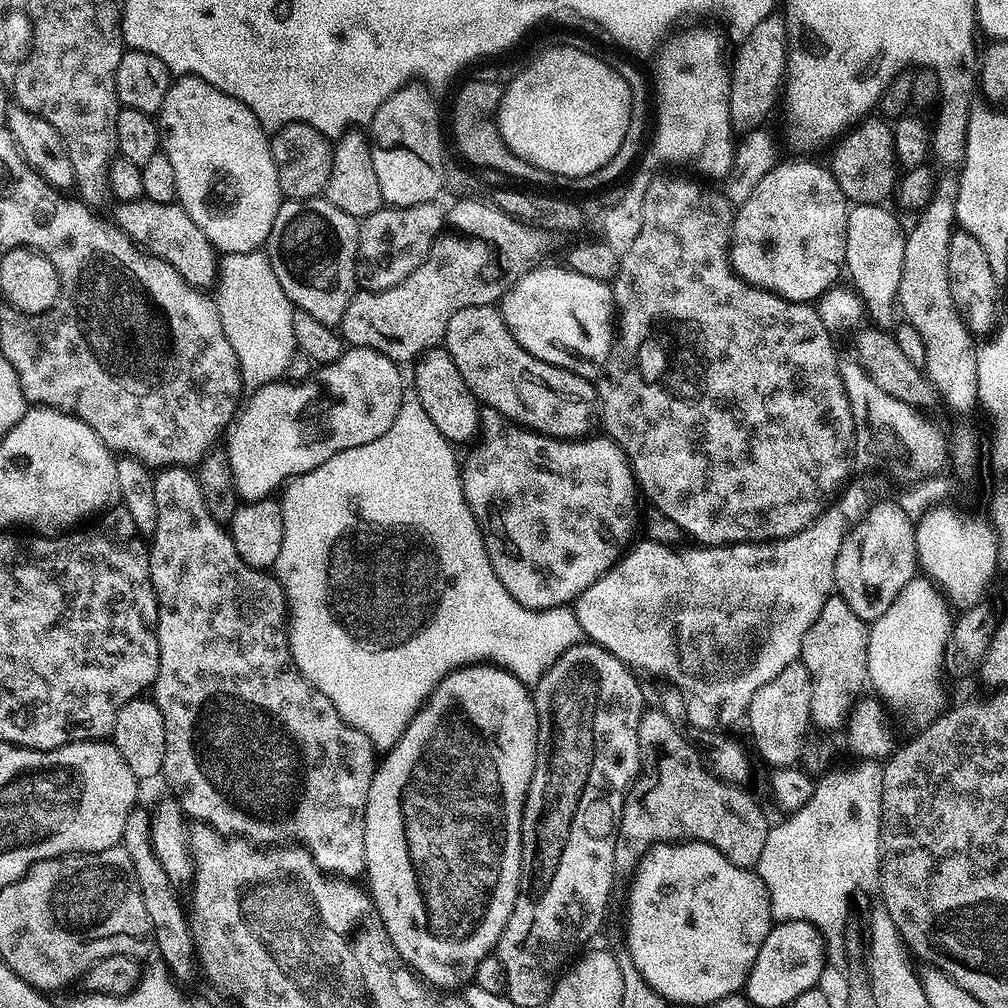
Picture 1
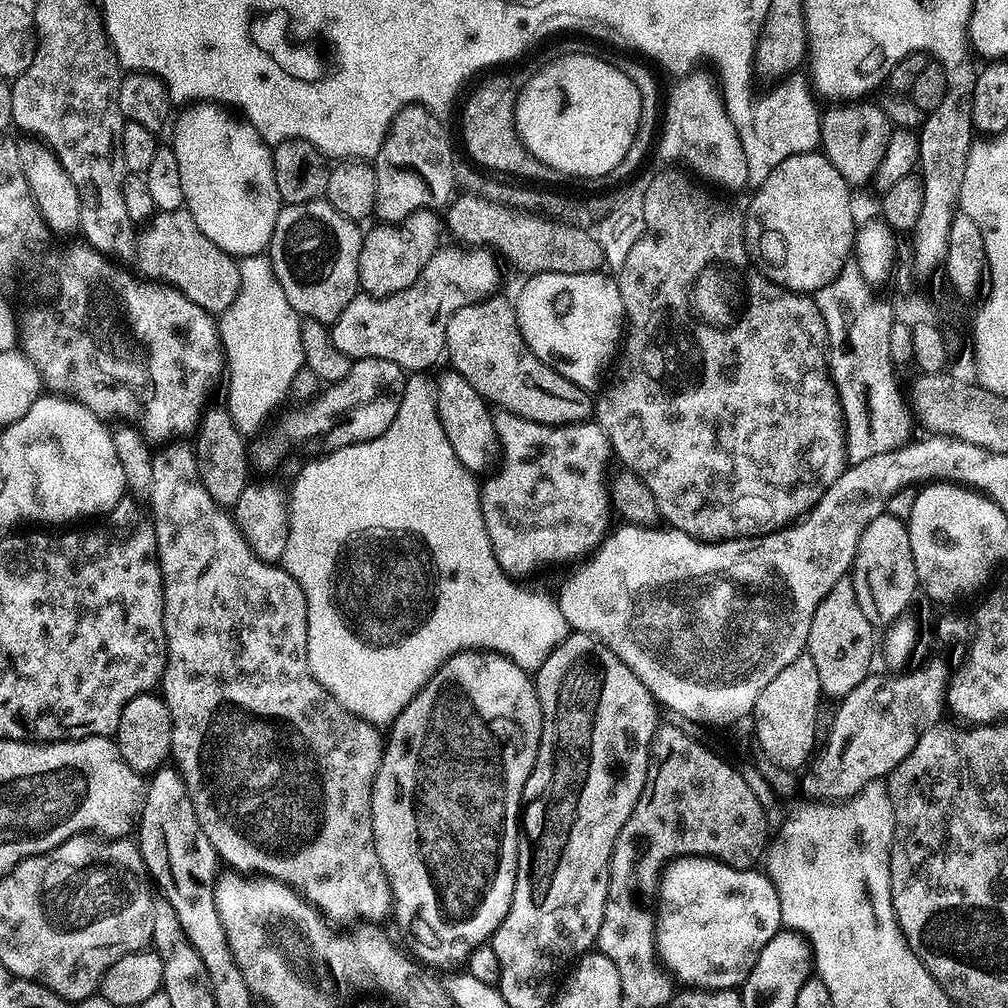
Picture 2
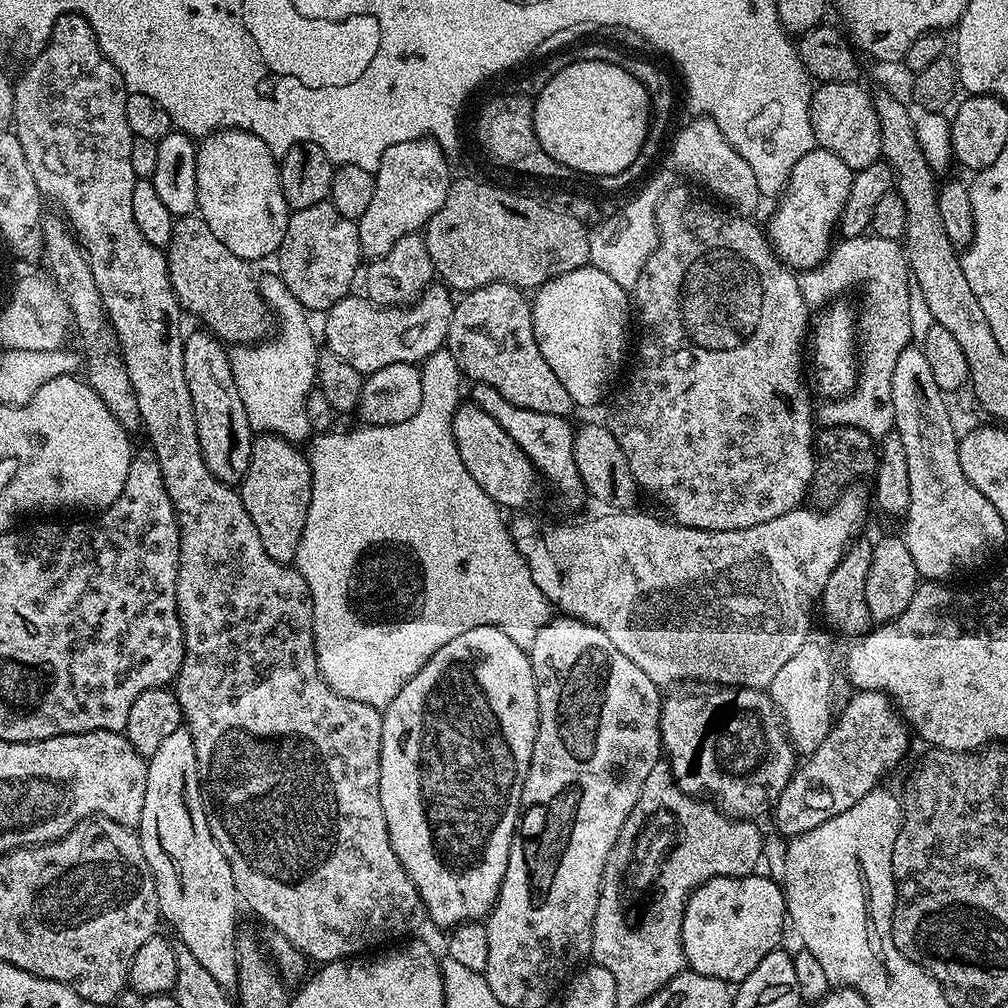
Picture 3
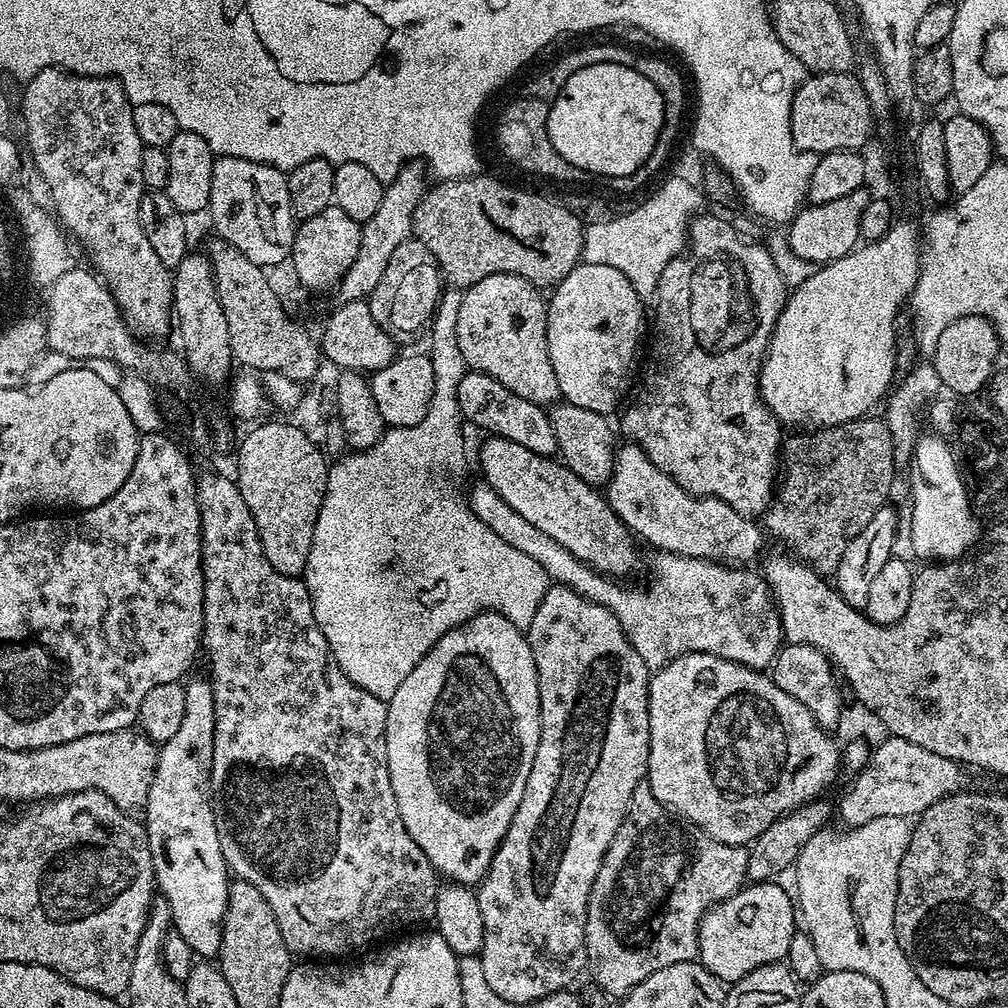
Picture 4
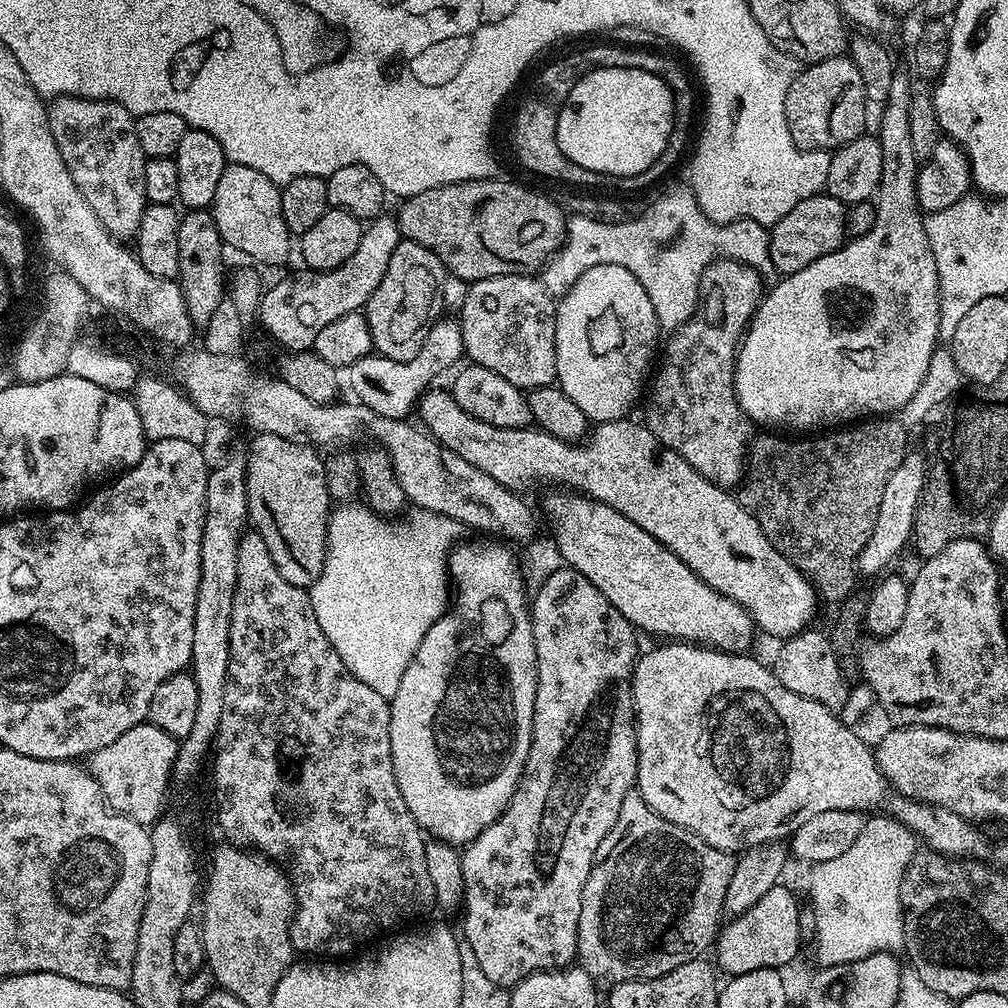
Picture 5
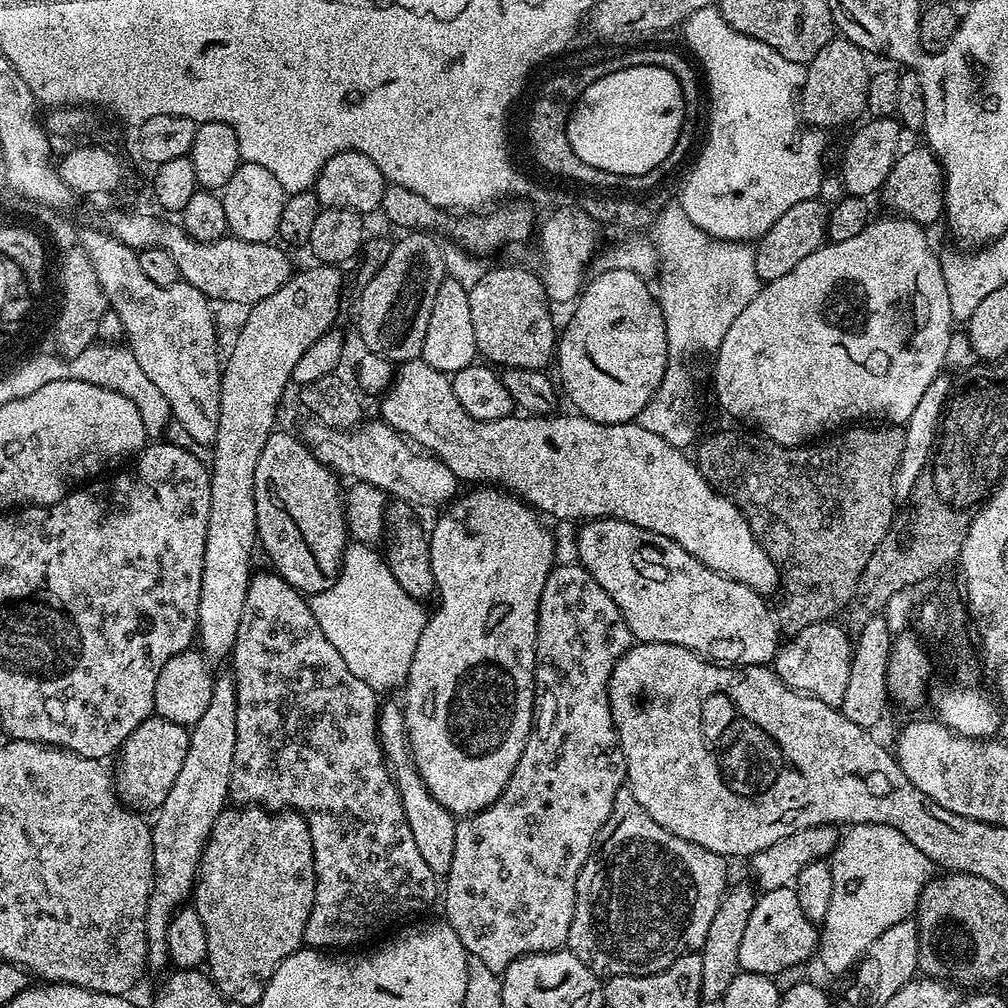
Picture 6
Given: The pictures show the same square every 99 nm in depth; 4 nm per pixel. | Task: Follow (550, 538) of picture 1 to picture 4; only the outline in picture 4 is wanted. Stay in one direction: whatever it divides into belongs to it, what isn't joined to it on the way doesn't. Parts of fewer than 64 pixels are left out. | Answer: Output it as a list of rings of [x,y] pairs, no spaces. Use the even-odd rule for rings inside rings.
[[[465,371],[462,382],[458,382],[458,406],[460,415],[465,421],[477,424],[484,434],[505,436],[526,450],[534,450],[539,456],[552,456],[557,451],[555,432],[551,426],[549,413],[541,405],[526,402],[526,398],[518,398],[514,390],[506,390],[502,382],[494,382],[481,372]]]

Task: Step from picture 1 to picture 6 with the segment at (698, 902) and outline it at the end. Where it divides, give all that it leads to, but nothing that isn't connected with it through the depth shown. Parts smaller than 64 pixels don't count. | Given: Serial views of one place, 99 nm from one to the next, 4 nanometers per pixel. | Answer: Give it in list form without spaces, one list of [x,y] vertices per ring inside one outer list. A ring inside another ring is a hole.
[[[795,887],[779,888],[764,892],[757,899],[742,933],[742,942],[738,946],[738,962],[741,969],[759,976],[779,977],[779,972],[787,968],[796,968],[803,960],[813,959],[818,948],[818,928],[798,906]]]

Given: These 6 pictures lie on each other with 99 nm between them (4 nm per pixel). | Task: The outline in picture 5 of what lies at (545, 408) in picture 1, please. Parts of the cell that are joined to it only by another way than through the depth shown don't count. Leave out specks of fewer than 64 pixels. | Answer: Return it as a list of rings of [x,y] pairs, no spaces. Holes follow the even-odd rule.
[[[508,273],[469,283],[466,302],[458,309],[464,356],[471,363],[486,366],[486,370],[494,370],[494,374],[502,374],[506,382],[522,390],[555,385],[556,305],[557,301],[535,275]]]

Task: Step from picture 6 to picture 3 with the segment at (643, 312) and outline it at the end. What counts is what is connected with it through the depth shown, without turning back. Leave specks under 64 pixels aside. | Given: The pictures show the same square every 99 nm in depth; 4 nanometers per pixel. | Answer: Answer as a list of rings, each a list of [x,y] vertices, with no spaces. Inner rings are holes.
[[[587,266],[571,270],[535,289],[531,297],[532,321],[534,322],[534,338],[538,342],[538,350],[542,350],[542,358],[554,370],[558,382],[566,386],[566,394],[570,394],[573,405],[588,408],[596,404],[604,396],[604,391],[612,384],[620,363],[624,360],[624,343],[628,340],[628,308],[630,312],[630,296],[610,274],[602,274],[602,270]]]

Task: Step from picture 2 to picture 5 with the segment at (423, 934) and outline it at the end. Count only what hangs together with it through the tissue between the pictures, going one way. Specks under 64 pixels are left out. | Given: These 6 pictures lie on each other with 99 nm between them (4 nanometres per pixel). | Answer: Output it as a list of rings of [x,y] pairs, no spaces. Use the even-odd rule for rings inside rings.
[[[484,538],[481,544],[464,544],[457,543],[456,547],[448,553],[448,574],[454,581],[454,588],[460,593],[455,593],[454,603],[444,613],[442,618],[438,618],[438,622],[434,622],[434,626],[430,626],[430,630],[426,630],[426,634],[422,638],[422,646],[418,646],[418,650],[414,654],[414,658],[410,662],[410,666],[406,666],[406,674],[402,674],[402,682],[398,682],[398,690],[392,695],[390,710],[390,750],[394,758],[394,778],[398,782],[398,790],[402,794],[402,798],[406,802],[406,806],[410,810],[410,814],[414,814],[414,818],[420,823],[421,829],[429,837],[445,840],[448,844],[455,846],[466,846],[474,838],[478,838],[478,834],[482,834],[482,830],[486,830],[486,826],[490,826],[497,818],[506,810],[506,806],[510,802],[510,798],[514,794],[514,790],[520,781],[520,775],[524,773],[524,763],[528,757],[528,751],[532,745],[532,719],[534,718],[534,698],[536,697],[536,651],[534,650],[534,634],[532,633],[532,614],[530,611],[530,600],[526,595],[524,597],[524,588],[526,589],[526,577],[522,571],[522,560],[519,555],[516,556],[511,552],[509,545],[504,542],[497,542],[492,538]]]

